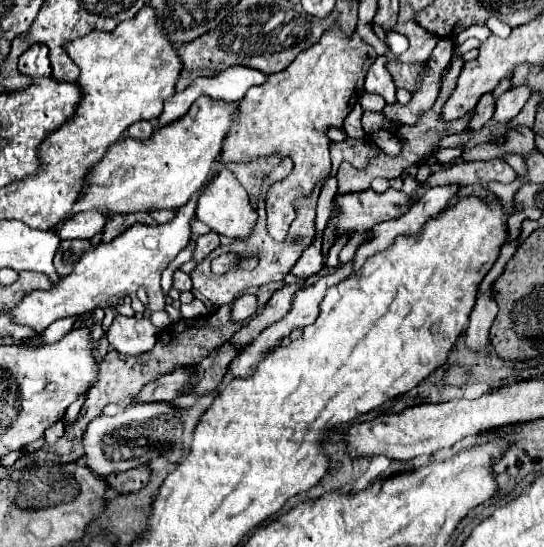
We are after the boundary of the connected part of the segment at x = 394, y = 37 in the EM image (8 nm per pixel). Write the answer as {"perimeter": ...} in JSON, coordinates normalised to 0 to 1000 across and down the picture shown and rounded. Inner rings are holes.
{"perimeter":[[[715,59],[711,62],[711,84],[719,88],[722,99],[737,99],[748,91],[748,69],[741,69],[737,62],[730,59]]]}

